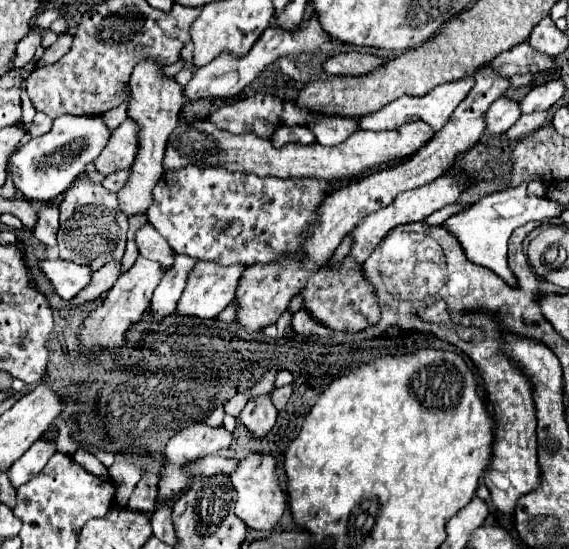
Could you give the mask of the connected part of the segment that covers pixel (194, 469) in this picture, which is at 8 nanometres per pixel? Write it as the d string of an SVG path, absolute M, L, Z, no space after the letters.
M208 456L188 466L190 476L212 476L212 474L230 474L238 466L238 460L230 460L224 456Z

